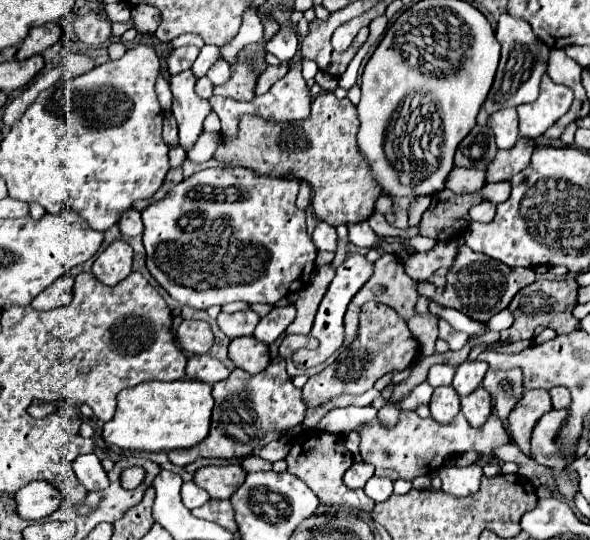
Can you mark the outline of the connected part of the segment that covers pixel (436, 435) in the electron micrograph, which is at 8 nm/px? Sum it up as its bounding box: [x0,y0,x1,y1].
[355,411,511,481]

